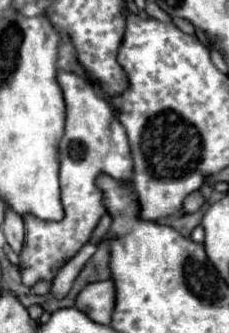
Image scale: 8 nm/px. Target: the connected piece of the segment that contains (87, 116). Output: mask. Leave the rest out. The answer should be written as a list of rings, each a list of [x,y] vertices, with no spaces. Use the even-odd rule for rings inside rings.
[[[57,71],[57,83],[61,85],[67,119],[65,135],[59,143],[61,151],[61,199],[65,207],[63,221],[39,221],[25,215],[25,247],[19,255],[23,283],[33,287],[39,279],[53,279],[63,265],[69,261],[91,237],[101,215],[105,213],[101,203],[101,191],[95,185],[97,175],[109,173],[115,179],[127,179],[133,175],[133,161],[123,125],[113,113],[113,107],[101,97],[101,93],[81,75],[69,71]]]

